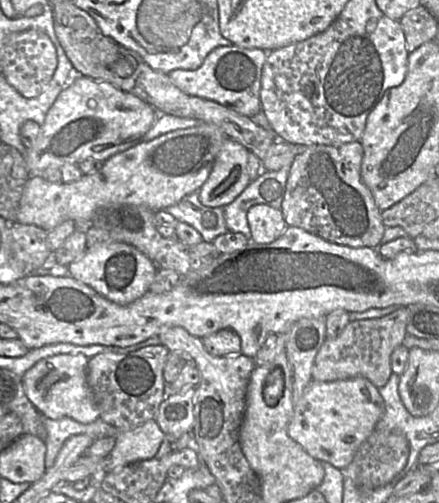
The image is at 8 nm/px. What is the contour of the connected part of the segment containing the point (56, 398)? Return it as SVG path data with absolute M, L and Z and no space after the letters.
M82 353L58 354L38 361L22 376L25 394L35 408L51 419L72 418L88 424L99 418L99 408L87 382L89 358Z

